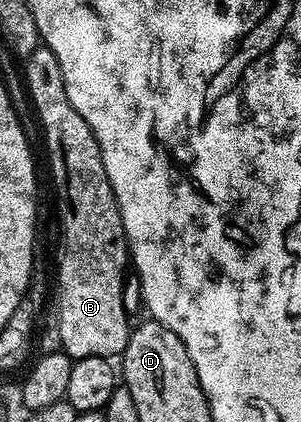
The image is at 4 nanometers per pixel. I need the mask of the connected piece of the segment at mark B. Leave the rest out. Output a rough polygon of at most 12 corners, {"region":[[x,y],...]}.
{"region":[[55,53],[24,88],[61,215],[57,335],[117,357],[131,256],[95,133]]}

